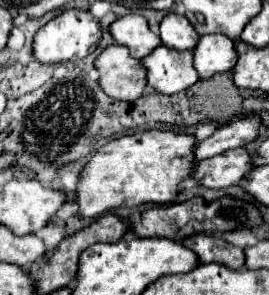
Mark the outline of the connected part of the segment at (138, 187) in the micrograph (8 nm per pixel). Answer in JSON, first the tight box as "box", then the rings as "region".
{"box":[78,131,198,217],"region":[[[142,131],[106,143],[82,171],[78,183],[78,215],[98,217],[116,207],[138,207],[142,203],[166,205],[180,193],[180,183],[192,177],[198,139],[174,131]]]}

